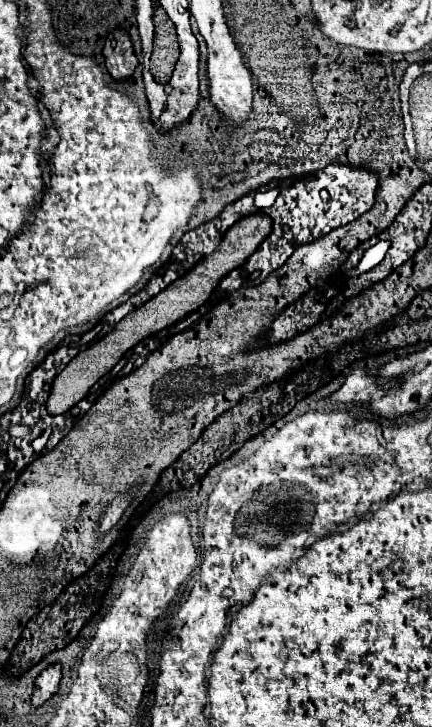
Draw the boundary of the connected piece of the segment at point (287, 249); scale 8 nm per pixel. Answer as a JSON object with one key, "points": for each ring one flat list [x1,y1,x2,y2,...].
{"points":[[330,165,314,175,312,185,306,187,306,195,304,195,304,191,300,197,290,197,290,193,288,195,284,193,284,199,282,199,282,195,280,195,280,199,276,199,276,205,266,209,266,213,274,221,272,229,282,229,282,231,274,231,274,235,270,235,272,245,268,249,258,249,250,257,250,261,258,269,258,279,260,279,258,283,262,283,272,271,282,267,298,245,306,245,306,243,330,233,332,229,338,229,346,223,358,219,362,213,366,213,374,205,376,187,378,187,378,177,370,171,354,169,354,167,346,167,346,165]]}

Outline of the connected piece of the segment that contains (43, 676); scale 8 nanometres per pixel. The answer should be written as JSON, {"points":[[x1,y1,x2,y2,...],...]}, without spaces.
{"points":[[48,665,36,679,36,687,34,687,34,695,32,695,32,703,34,707,42,705,44,701,48,701,56,689,58,689,58,683,60,683,60,677,62,677,62,669,60,665]]}

